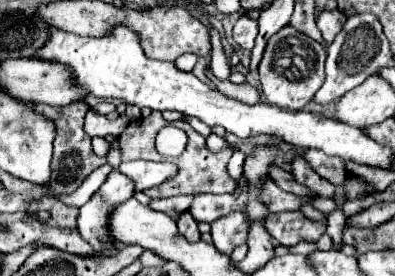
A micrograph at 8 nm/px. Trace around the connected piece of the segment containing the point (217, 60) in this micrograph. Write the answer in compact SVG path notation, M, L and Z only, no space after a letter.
M212 28L212 34L210 34L210 42L212 42L212 64L210 64L210 70L218 80L228 80L230 64L228 64L228 58L224 54L224 50L222 50L220 36L218 36L218 32L214 28Z

